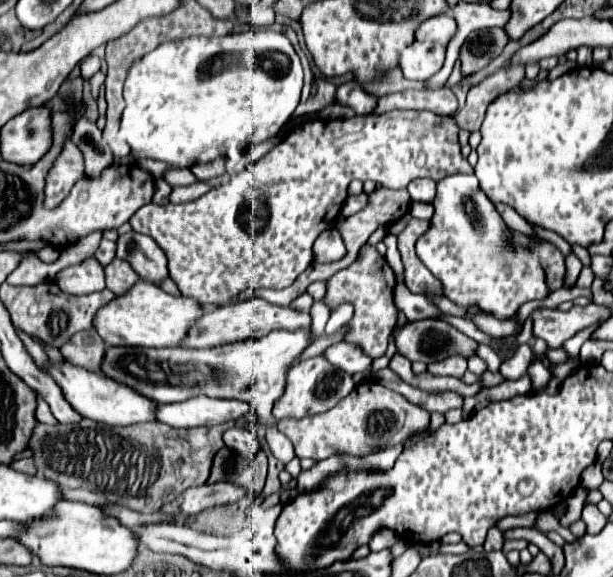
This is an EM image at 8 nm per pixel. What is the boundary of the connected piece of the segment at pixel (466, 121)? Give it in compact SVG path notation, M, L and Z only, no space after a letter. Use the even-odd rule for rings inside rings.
M508 66L484 78L480 84L472 86L468 92L466 106L456 114L458 126L466 128L468 132L480 130L480 124L486 118L486 108L498 96L516 88L522 80L524 80L524 66Z

